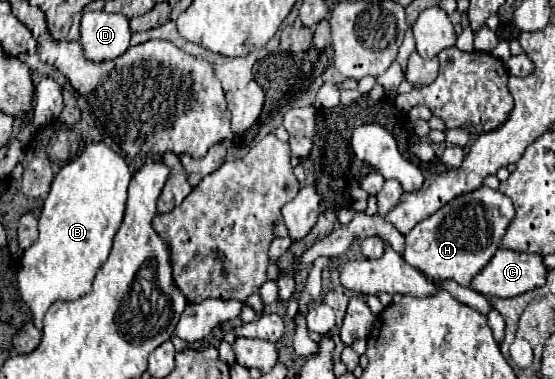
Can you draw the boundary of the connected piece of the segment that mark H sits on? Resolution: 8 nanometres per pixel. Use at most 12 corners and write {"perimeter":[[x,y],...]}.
{"perimeter":[[479,186],[407,234],[403,258],[471,286],[515,218]]}

